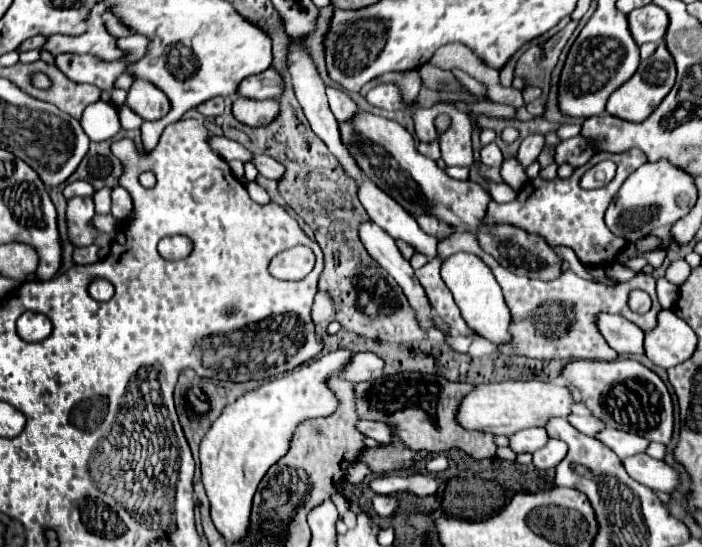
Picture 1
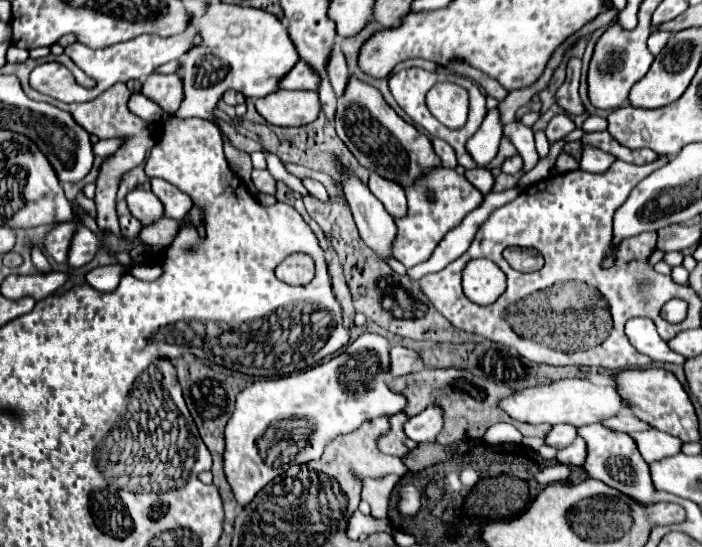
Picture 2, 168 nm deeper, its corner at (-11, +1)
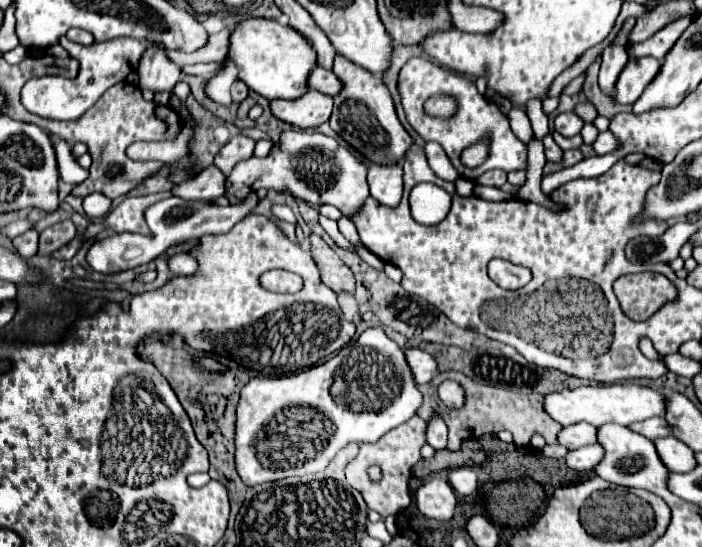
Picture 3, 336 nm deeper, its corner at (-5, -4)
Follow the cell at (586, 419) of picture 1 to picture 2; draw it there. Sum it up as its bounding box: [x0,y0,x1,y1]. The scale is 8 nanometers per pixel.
[602,409,648,433]

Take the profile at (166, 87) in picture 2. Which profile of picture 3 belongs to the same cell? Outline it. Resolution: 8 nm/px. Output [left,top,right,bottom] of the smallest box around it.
[138,42,180,92]

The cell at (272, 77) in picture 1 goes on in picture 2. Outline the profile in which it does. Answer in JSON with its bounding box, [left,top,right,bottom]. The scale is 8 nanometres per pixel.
[278,61,318,91]

